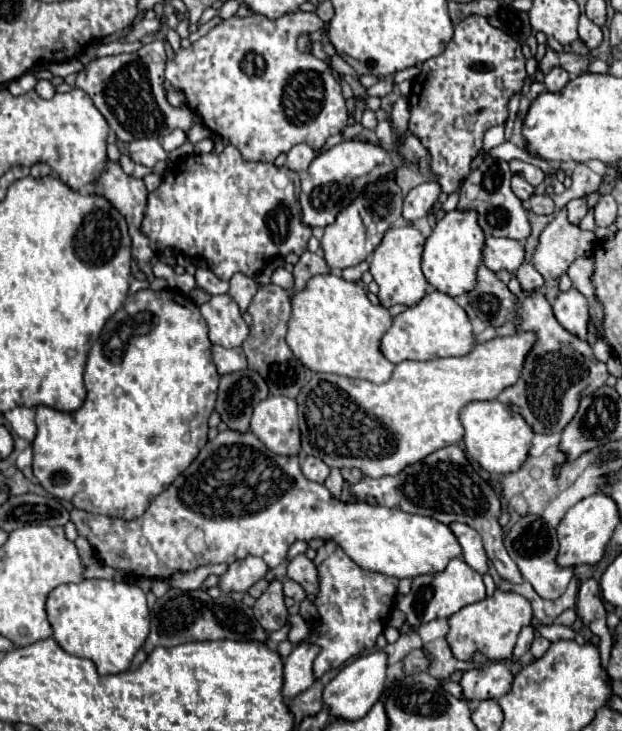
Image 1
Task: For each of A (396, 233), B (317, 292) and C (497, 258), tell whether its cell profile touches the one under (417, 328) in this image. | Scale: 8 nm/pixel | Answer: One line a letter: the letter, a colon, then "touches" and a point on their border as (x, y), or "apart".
A: touches (421, 299)
B: touches (379, 345)
C: apart

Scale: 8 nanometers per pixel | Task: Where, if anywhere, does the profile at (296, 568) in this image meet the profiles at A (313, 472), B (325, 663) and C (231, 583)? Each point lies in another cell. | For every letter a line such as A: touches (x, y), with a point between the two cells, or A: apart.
A: apart
B: touches (317, 579)
C: apart

